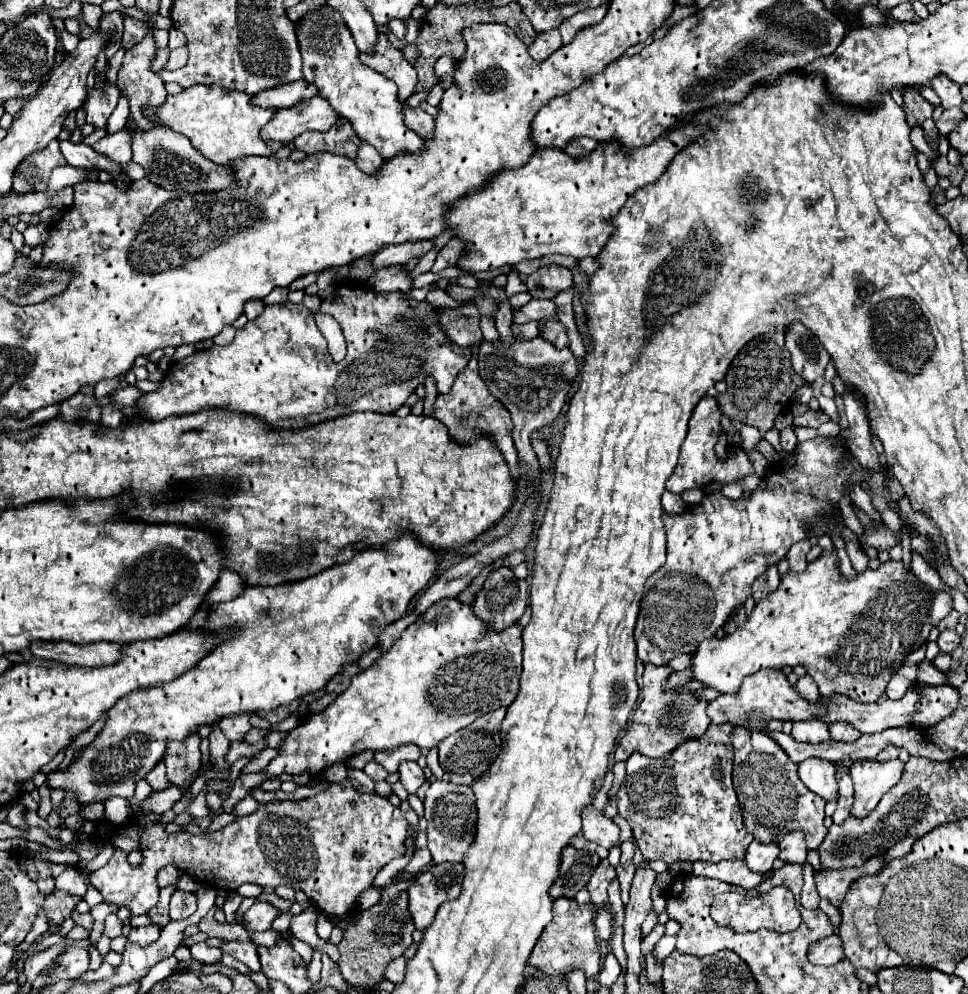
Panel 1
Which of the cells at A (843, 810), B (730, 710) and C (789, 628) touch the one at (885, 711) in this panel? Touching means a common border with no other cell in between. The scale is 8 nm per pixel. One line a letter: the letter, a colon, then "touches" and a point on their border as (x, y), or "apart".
A: apart
B: touches (820, 706)
C: touches (851, 697)

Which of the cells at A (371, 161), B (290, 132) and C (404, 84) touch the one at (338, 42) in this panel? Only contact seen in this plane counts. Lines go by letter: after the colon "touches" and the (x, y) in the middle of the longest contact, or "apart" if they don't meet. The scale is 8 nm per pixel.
A: touches (374, 148)
B: touches (330, 105)
C: touches (384, 76)

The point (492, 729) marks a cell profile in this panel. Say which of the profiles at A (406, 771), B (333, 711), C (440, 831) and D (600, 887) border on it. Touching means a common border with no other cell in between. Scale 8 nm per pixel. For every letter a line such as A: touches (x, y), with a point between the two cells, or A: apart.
A: apart
B: touches (461, 728)
C: touches (456, 783)
D: apart

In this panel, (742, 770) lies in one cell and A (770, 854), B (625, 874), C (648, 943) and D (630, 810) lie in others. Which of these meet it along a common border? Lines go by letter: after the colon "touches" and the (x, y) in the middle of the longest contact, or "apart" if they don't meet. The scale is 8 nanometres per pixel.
A: touches (764, 843)
B: apart
C: apart
D: touches (734, 787)

